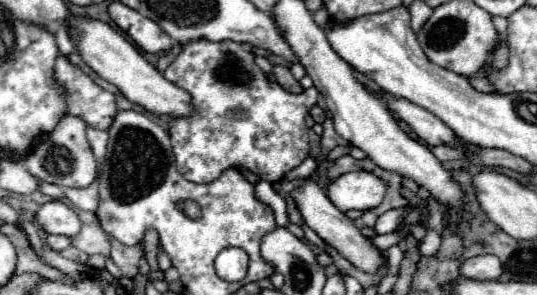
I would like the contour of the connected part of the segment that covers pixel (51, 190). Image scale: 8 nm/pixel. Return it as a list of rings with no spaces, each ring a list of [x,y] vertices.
[[[38,182],[38,190],[40,190],[42,194],[46,194],[46,196],[54,198],[54,200],[58,200],[58,198],[62,198],[62,196],[64,196],[64,190],[62,190],[60,186],[56,186],[56,184],[46,184],[46,182]]]

